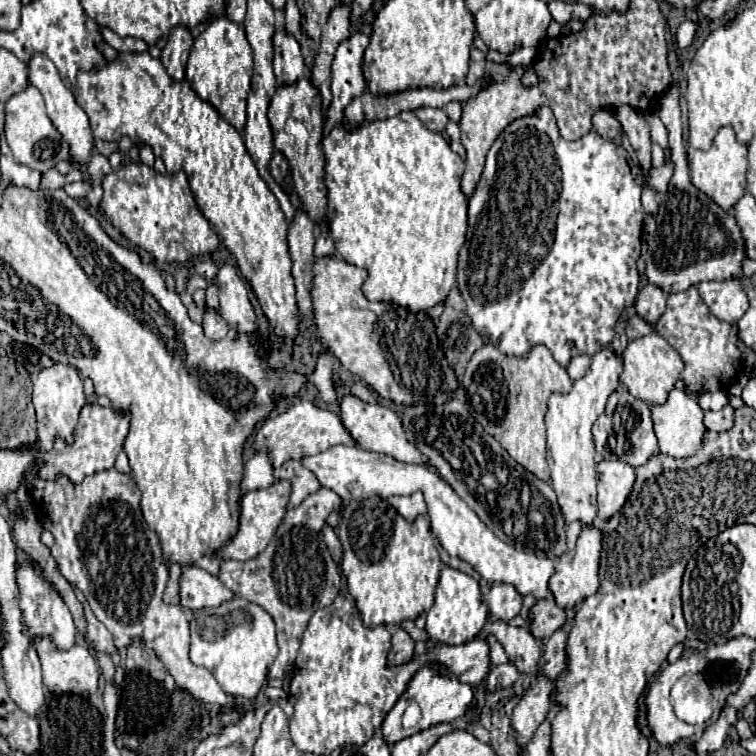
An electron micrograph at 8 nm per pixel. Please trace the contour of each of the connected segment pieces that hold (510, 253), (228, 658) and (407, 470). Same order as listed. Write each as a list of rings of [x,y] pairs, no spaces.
[[[540,106],[536,114],[532,116],[522,116],[514,120],[510,126],[502,130],[502,134],[496,138],[492,144],[488,156],[486,156],[486,166],[482,172],[482,178],[470,196],[470,214],[468,214],[468,234],[466,242],[460,248],[458,254],[458,288],[462,292],[462,298],[466,300],[466,312],[474,322],[474,328],[486,336],[490,342],[498,344],[498,348],[504,354],[512,356],[526,356],[532,346],[544,344],[552,356],[556,358],[558,364],[566,366],[572,356],[578,354],[588,354],[592,356],[598,352],[602,346],[610,344],[614,338],[614,326],[622,314],[622,310],[630,304],[634,304],[636,294],[638,294],[638,284],[640,276],[636,270],[636,260],[640,256],[640,232],[642,232],[642,218],[644,210],[640,204],[640,194],[644,188],[642,172],[632,174],[632,168],[628,164],[628,154],[616,146],[612,140],[604,140],[598,136],[598,132],[592,130],[592,134],[586,134],[584,138],[576,142],[568,142],[558,134],[558,126],[554,120],[554,114],[548,106]]]
[[[234,596],[218,608],[202,608],[194,612],[190,632],[190,660],[196,666],[208,668],[226,694],[242,698],[254,698],[258,694],[266,682],[268,666],[278,654],[274,620],[266,610],[240,596]]]
[[[332,446],[326,452],[316,456],[308,456],[302,464],[316,474],[322,486],[334,490],[344,502],[362,500],[362,498],[390,498],[396,494],[412,494],[420,490],[428,504],[428,516],[432,520],[432,532],[440,540],[442,548],[450,556],[458,556],[468,562],[484,580],[492,584],[512,584],[520,594],[532,594],[536,598],[550,598],[548,578],[554,572],[556,560],[548,558],[543,553],[517,550],[514,546],[496,538],[486,524],[476,516],[472,508],[464,504],[464,500],[434,472],[426,470],[424,466],[404,464],[390,456],[366,452],[356,446]]]

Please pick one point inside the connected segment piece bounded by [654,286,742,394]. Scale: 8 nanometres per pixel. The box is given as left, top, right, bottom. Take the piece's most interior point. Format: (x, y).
(711, 360)

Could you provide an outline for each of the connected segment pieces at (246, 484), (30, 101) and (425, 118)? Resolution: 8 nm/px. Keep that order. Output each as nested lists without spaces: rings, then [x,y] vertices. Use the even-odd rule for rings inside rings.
[[[258,452],[244,464],[240,490],[250,492],[250,490],[258,490],[258,488],[268,488],[270,484],[274,484],[272,464],[266,458],[266,452]]]
[[[28,86],[26,90],[14,94],[6,104],[6,140],[18,164],[30,166],[38,172],[46,172],[54,168],[62,160],[70,160],[70,148],[66,148],[66,140],[58,136],[52,120],[46,114],[42,94],[38,88]]]
[[[418,108],[418,110],[414,110],[414,114],[422,120],[422,124],[426,128],[430,128],[434,132],[442,132],[446,128],[448,116],[440,108]]]

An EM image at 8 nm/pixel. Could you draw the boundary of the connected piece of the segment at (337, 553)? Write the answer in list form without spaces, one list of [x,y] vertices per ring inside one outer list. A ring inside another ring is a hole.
[[[326,524],[322,528],[322,534],[324,534],[324,540],[326,540],[326,546],[330,550],[330,554],[334,556],[336,562],[340,562],[340,556],[342,556],[342,548],[340,548],[340,542],[338,542],[338,536],[334,532],[334,528],[330,524]]]

